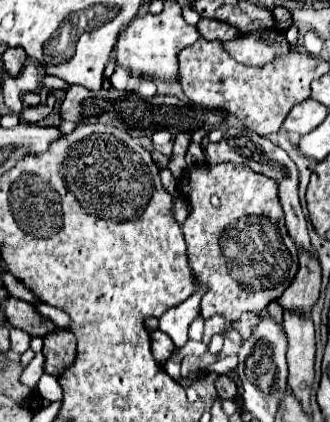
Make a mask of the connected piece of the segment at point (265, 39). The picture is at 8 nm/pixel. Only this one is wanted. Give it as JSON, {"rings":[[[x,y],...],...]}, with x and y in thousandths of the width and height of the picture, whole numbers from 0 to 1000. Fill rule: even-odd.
{"rings":[[[839,69],[803,73],[803,78],[730,83],[682,102],[682,111],[736,154],[797,154],[821,145],[833,130],[858,130],[882,121],[858,73],[839,73]]]}

